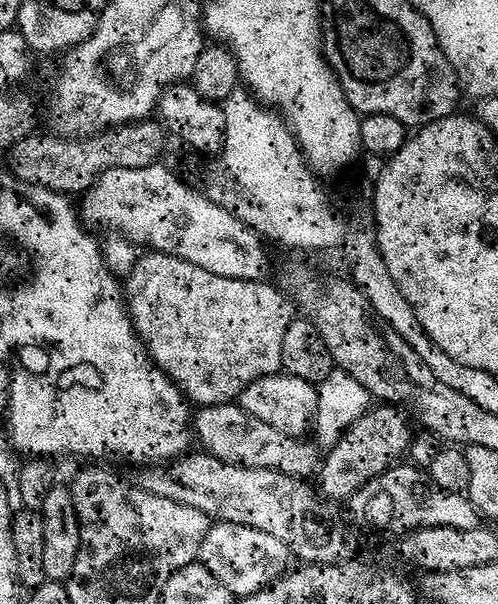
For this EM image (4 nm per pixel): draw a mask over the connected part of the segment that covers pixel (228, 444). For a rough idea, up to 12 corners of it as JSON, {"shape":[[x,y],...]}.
{"shape":[[238,403],[195,408],[201,452],[309,478],[320,453]]}

